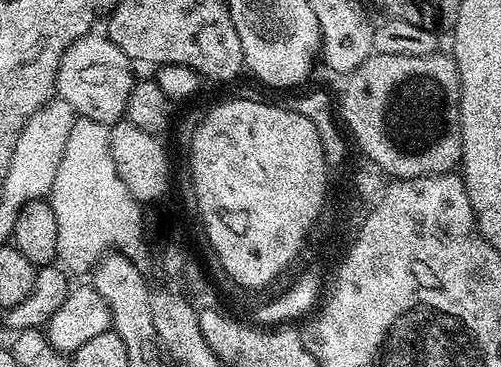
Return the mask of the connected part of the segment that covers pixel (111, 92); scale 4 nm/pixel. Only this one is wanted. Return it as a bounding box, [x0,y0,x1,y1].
[55,32,136,128]

